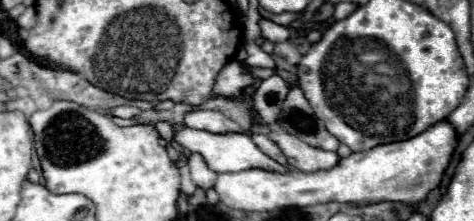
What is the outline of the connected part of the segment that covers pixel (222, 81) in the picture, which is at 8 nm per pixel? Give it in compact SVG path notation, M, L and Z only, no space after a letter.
M229 61L217 75L215 85L213 85L213 97L223 97L223 99L241 99L249 105L253 123L261 123L259 113L253 109L253 97L245 93L245 89L257 87L259 79L251 73L251 69L239 61Z

